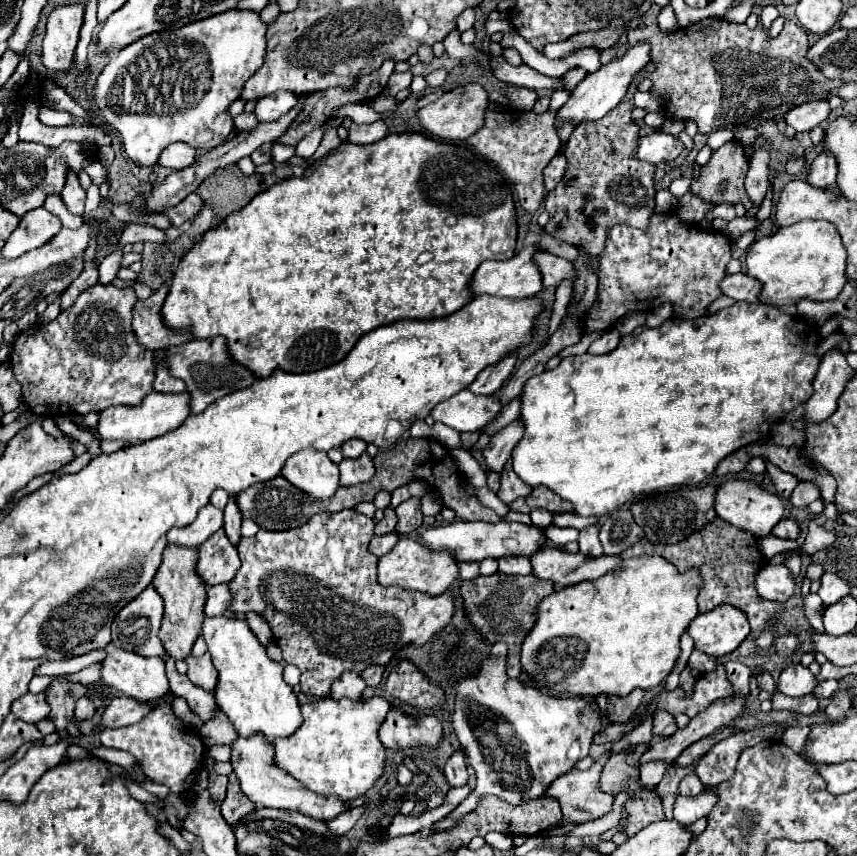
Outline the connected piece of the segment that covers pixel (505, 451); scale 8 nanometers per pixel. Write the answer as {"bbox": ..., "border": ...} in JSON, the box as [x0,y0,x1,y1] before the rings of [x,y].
{"bbox":[483,417,525,473],"border":[[[517,417],[513,423],[509,423],[507,427],[503,427],[501,431],[497,431],[491,437],[491,443],[483,449],[485,461],[491,471],[499,471],[499,473],[503,471],[507,459],[511,457],[513,447],[521,441],[523,433],[525,433],[523,421],[521,421],[521,417]]]}

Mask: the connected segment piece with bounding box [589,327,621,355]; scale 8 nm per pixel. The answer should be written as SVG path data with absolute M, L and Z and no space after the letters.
M613 327L613 329L605 331L601 339L597 339L597 341L593 341L593 343L591 343L589 353L593 353L593 355L609 353L609 351L613 351L613 349L619 345L619 339L621 339L621 335L619 335L619 331Z

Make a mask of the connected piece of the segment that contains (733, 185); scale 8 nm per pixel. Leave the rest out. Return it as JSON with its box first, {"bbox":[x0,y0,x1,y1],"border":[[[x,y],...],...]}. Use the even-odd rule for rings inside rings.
{"bbox":[691,141,753,207],"border":[[[727,141],[721,149],[713,151],[709,163],[701,169],[701,177],[693,179],[691,191],[709,203],[743,203],[753,207],[745,191],[745,175],[749,171],[749,159],[739,141]],[[721,185],[727,185],[721,191]]]}

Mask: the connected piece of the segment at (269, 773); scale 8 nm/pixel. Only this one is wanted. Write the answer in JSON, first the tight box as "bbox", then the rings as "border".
{"bbox":[233,737,349,821],"border":[[[239,737],[233,743],[233,771],[241,781],[241,791],[247,793],[247,797],[257,805],[257,807],[275,807],[275,809],[287,809],[287,811],[297,811],[307,817],[319,819],[319,821],[331,821],[337,815],[349,811],[349,803],[341,801],[339,797],[321,797],[309,789],[295,777],[291,777],[287,771],[279,769],[275,765],[275,751],[271,745],[265,745],[261,737]]]}

